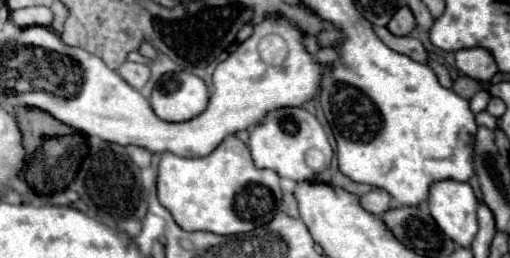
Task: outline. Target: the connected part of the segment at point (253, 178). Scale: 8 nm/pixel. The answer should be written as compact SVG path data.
M227 137L207 157L185 159L173 153L163 153L157 175L157 197L159 203L171 211L175 223L185 231L235 235L269 223L281 201L281 189L275 171L257 169L245 143L237 137Z

